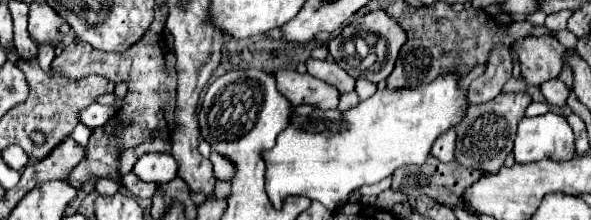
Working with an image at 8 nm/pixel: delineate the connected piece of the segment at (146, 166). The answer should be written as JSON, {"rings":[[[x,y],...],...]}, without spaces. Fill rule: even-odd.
{"rings":[[[146,153],[142,155],[132,173],[138,175],[138,179],[142,181],[150,181],[150,183],[166,183],[172,181],[176,177],[176,161],[172,155],[168,153]]]}

